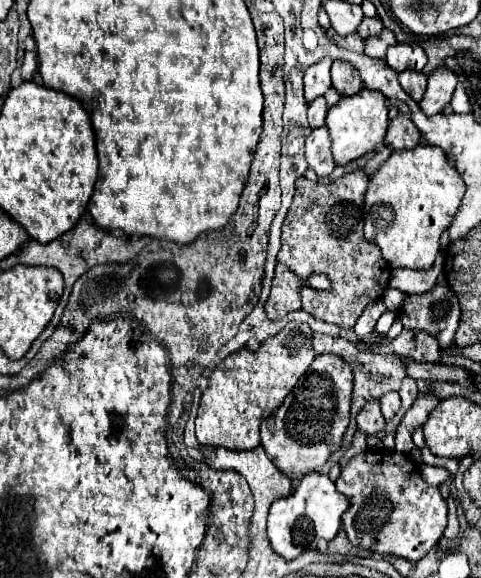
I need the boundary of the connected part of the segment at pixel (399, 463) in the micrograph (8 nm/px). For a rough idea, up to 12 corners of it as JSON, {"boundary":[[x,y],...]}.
{"boundary":[[362,451],[336,491],[350,543],[418,561],[448,505],[398,451]]}

